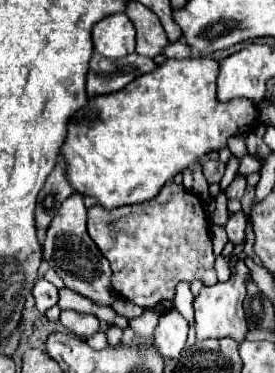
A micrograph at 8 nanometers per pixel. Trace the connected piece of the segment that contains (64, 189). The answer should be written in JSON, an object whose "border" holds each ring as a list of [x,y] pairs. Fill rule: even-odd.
{"border":[[[59,160],[55,170],[51,172],[51,176],[47,178],[43,190],[39,192],[39,200],[37,200],[37,228],[45,230],[49,228],[55,212],[61,208],[63,200],[67,196],[71,196],[75,190],[71,188],[69,180],[67,180],[67,162]]]}

